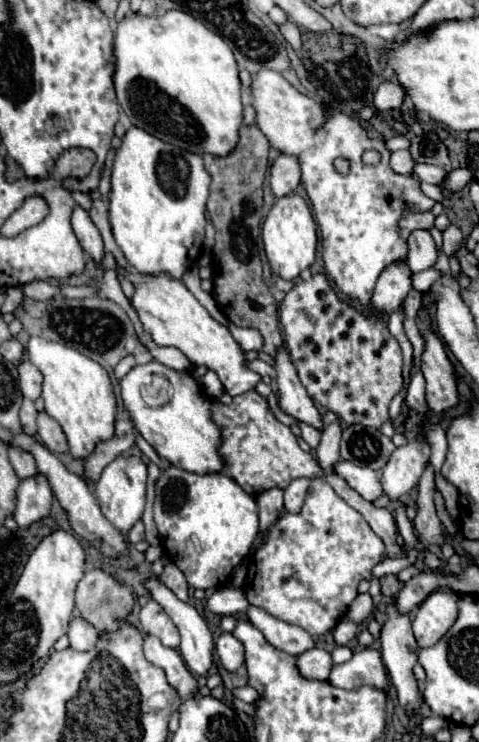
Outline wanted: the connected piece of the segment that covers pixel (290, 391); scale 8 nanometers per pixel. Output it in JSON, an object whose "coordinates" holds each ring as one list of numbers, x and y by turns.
{"coordinates":[[282,346,278,350,278,354,274,356,274,360,276,360,276,372,278,372,276,388,280,392,282,412,298,418,304,424,314,426,316,430,322,430,324,428,322,416,320,416,314,400,308,396,306,388,298,380,298,374,296,374,296,370,292,366,288,350]]}

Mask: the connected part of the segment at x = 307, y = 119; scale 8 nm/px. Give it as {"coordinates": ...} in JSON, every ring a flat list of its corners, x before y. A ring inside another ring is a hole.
{"coordinates":[[262,68,252,82,252,106,258,116,258,128,268,138,270,146,282,154,290,154,298,160,302,170,302,184,306,188,306,194,310,198,314,218,320,228,320,242,322,242,322,260,328,278,336,284,336,288,346,294,350,300,354,300,360,306,368,306,370,298,374,294,374,284,380,272,394,262,406,262,406,248,408,242,400,236,398,222,402,220,404,212,430,212,434,208,434,200,428,198,420,190,420,180,414,174,396,174,390,168,390,150,384,146,384,140,372,140,368,136,368,130,354,120,352,116,338,112,328,114,322,102,314,100,312,96,306,96,298,92,282,74,270,72,268,68],[366,150,378,150,382,154,382,160,378,166,366,166,362,162,362,154],[336,158,348,158,350,160,350,174,342,176,334,170]]}

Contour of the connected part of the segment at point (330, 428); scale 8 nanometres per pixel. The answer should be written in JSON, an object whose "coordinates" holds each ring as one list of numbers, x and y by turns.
{"coordinates":[[332,422,324,428,320,446,316,448,318,458,340,458,340,436,342,436,342,426,340,422]]}

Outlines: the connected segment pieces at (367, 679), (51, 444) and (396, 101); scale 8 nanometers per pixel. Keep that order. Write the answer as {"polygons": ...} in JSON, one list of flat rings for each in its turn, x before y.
{"polygons":[[[364,648,356,652,348,662,332,668,328,682,342,690,358,690,362,686,372,686,388,692,386,668,382,664,382,654,376,648]],[[46,412,38,414,38,438,54,454,68,452,68,442,60,424,54,418,50,418]],[[390,78,382,82,374,94,374,106,378,112,388,112,388,110,398,110,402,108,406,98,406,90,398,84,396,78]]]}

